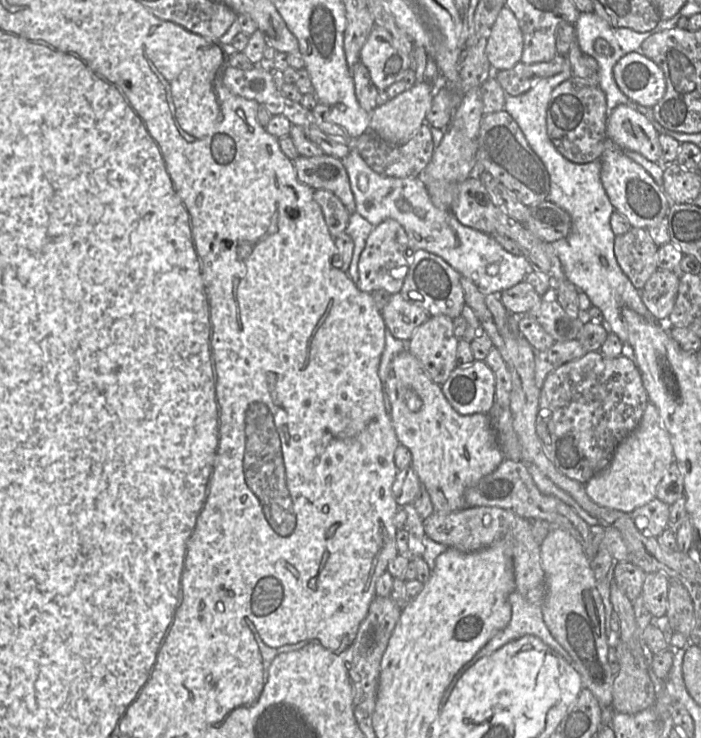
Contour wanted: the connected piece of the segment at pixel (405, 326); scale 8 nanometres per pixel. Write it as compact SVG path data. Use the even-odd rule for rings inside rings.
M400 292L390 295L381 315L387 330L404 341L409 340L413 332L431 317L422 307L405 300Z

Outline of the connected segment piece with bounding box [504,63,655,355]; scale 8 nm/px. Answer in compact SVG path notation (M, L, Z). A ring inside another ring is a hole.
M569 63L564 70L552 77L543 78L527 92L505 97L504 110L518 124L529 146L543 162L550 178L547 200L567 211L572 219L572 227L567 237L552 244L558 256L564 275L574 286L584 292L592 306L599 308L605 326L616 334L625 345L625 353L630 355L628 330L621 310L628 307L647 320L655 320L641 300L640 290L636 289L620 268L614 254L616 235L610 226L610 217L615 211L602 185L601 162L574 163L558 152L547 134L546 112L552 91L562 82L571 78Z

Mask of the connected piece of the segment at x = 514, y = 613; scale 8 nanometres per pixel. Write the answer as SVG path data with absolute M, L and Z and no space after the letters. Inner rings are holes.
M514 591L508 596L511 605L511 619L508 625L495 634L477 654L467 662L457 673L457 680L472 664L485 661L486 652L496 651L505 644L524 635L534 635L558 652L568 664L574 667L574 660L564 647L551 635L544 623L542 605L527 601L521 594Z

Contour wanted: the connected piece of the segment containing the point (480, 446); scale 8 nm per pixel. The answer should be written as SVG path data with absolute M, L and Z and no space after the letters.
M410 351L399 353L391 362L386 380L392 405L391 420L401 444L412 453L412 467L427 489L434 511L450 513L466 507L465 491L493 472L505 459L488 413L463 415L446 399L441 385L434 382L422 363Z

